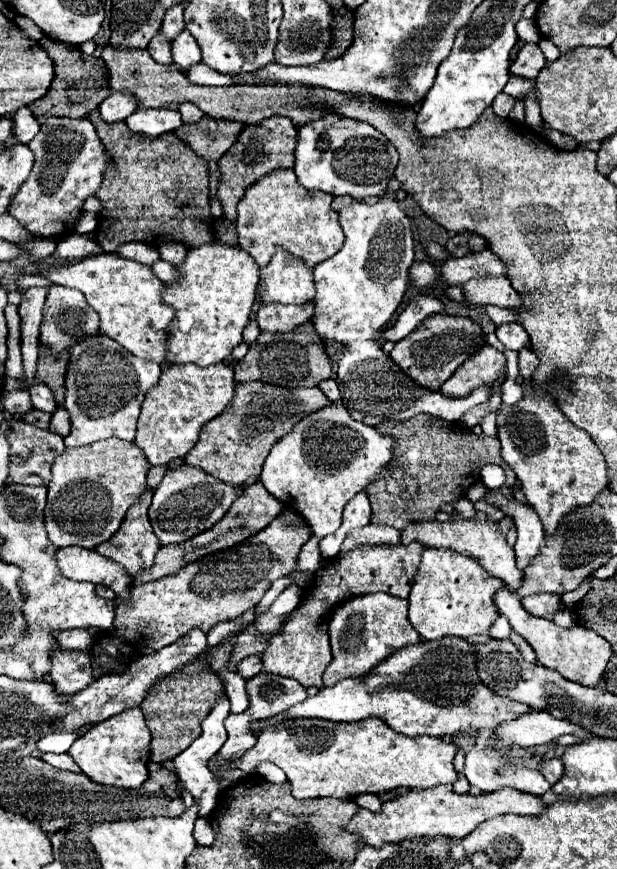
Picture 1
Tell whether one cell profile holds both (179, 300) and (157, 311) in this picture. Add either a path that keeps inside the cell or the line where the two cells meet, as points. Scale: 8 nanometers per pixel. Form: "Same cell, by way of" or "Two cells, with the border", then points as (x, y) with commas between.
Two cells, with the border (164, 283), (162, 300), (168, 306), (171, 306), (175, 312), (174, 319), (170, 322), (167, 329), (165, 364)

